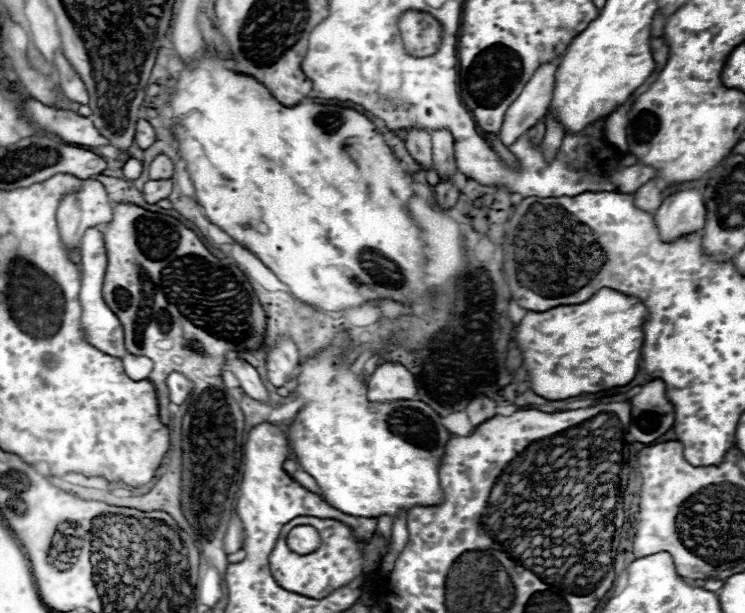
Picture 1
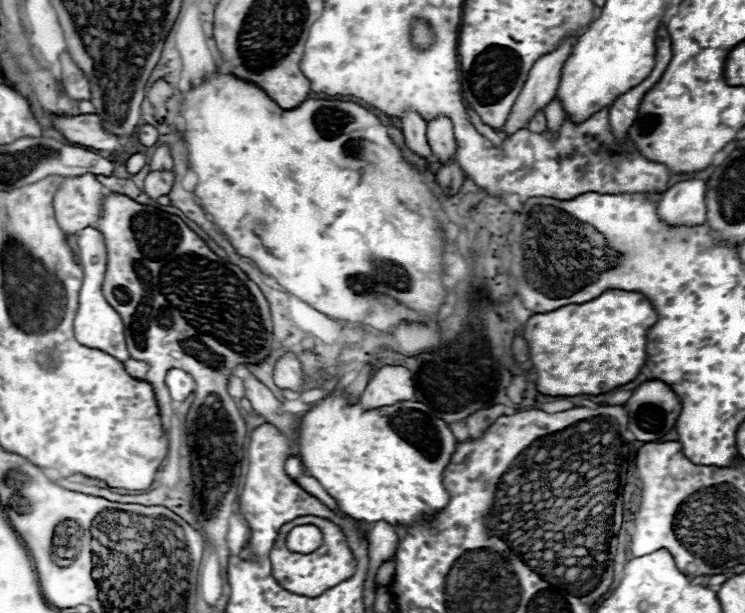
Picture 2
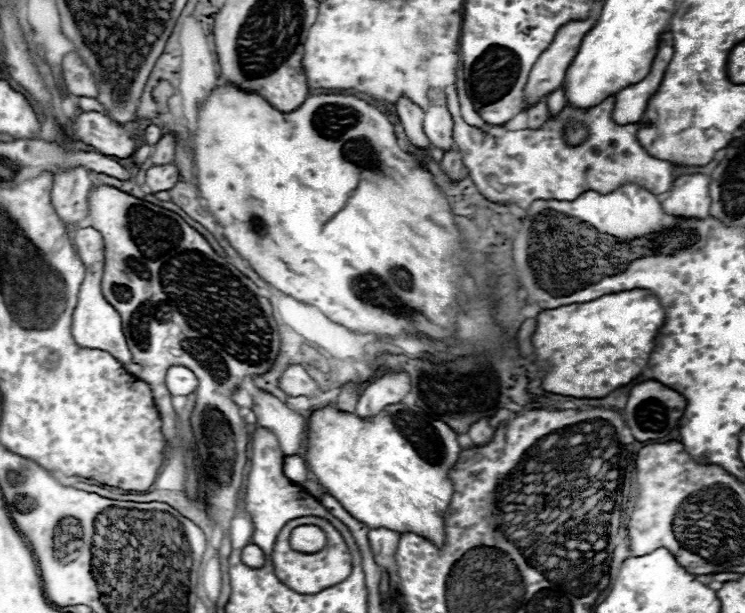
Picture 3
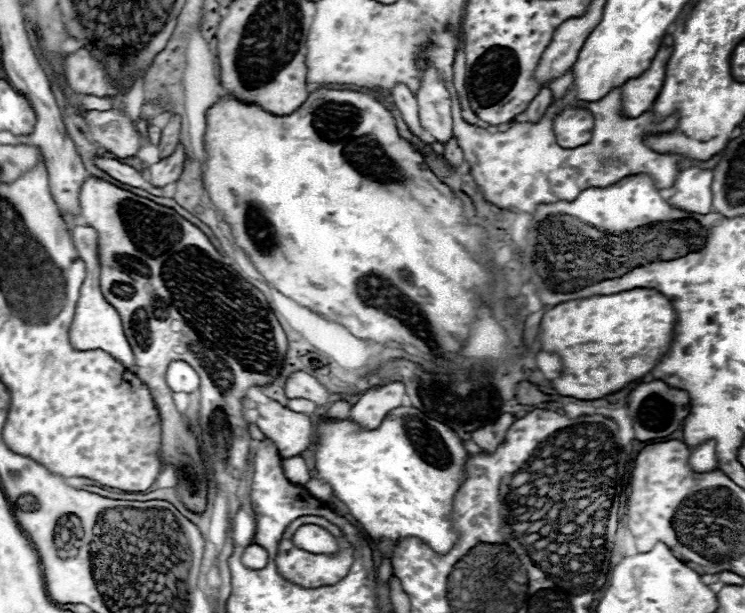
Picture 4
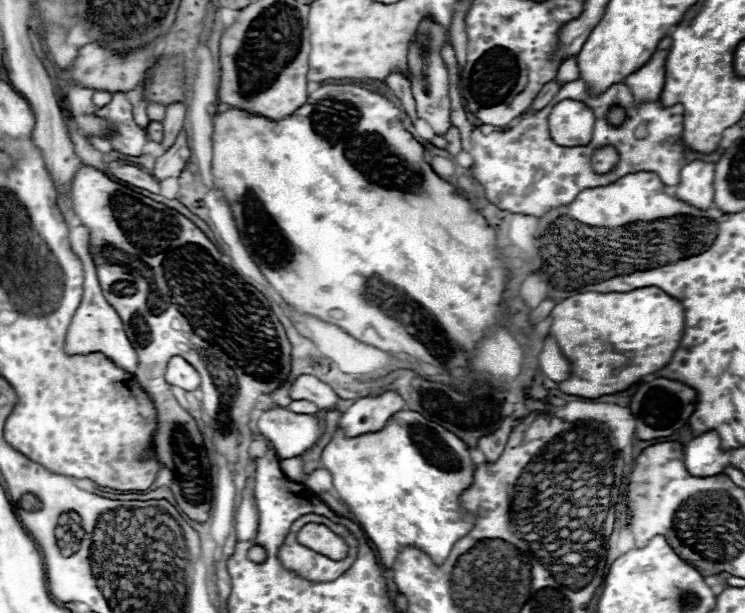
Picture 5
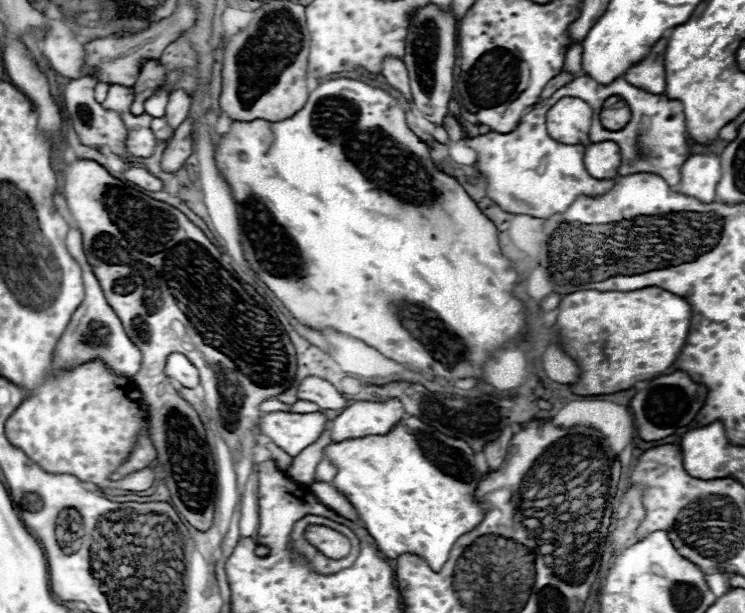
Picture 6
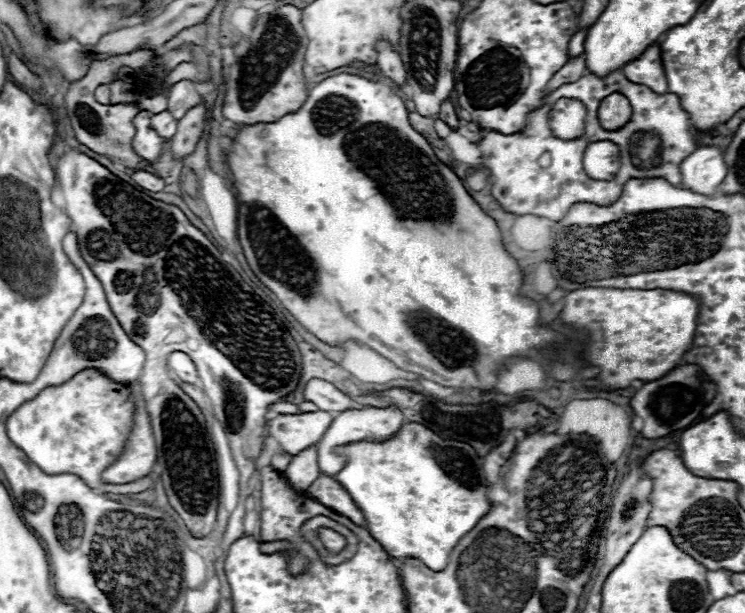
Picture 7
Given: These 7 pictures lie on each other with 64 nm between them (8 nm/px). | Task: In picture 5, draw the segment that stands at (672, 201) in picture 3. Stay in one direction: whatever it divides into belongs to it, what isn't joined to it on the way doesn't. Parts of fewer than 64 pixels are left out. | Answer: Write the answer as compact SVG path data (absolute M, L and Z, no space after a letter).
M694 160L686 164L680 172L680 182L676 186L676 198L698 206L698 208L710 208L714 202L714 174L716 164Z

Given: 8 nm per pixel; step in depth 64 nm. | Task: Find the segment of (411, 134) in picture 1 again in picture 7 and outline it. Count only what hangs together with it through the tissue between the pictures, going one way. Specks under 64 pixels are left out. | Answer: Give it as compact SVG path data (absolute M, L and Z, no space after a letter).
M380 40L376 42L376 52L378 52L378 68L388 76L392 78L396 84L404 84L406 80L406 70L404 70L404 64L398 56L396 50L392 50L392 44L388 44L388 40Z

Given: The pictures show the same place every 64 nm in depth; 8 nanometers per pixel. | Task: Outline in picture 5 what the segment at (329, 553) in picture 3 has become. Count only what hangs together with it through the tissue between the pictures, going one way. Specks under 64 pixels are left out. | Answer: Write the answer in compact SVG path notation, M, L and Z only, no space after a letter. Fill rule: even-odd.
M306 514L302 518L298 518L292 526L290 526L290 532L280 548L280 560L284 562L286 568L290 570L296 570L300 576L308 578L308 580L314 580L314 582L328 582L328 580L334 580L338 578L342 572L346 572L350 566L352 566L352 554L358 552L358 540L340 524L334 524L330 522L328 518L324 516L316 516L316 514ZM308 522L314 522L314 524L324 524L328 526L332 532L340 534L346 544L348 544L348 556L344 560L330 560L302 544L298 544L298 532L304 524Z

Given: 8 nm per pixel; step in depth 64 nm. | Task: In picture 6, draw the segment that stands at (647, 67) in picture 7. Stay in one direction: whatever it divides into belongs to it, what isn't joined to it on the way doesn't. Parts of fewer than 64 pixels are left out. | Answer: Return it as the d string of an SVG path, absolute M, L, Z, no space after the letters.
M648 54L642 62L628 68L624 78L652 94L662 94L666 90L666 78L664 78L664 56L662 54Z

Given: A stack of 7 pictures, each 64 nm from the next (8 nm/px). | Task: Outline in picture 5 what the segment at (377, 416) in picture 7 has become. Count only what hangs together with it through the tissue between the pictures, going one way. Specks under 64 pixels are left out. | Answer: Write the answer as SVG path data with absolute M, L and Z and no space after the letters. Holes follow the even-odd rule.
M386 392L382 396L358 398L340 418L338 428L346 436L354 438L368 432L380 432L386 422L404 408L404 400L398 392ZM318 468L314 470L308 480L306 480L306 486L314 492L314 494L320 494L322 490L332 490L332 474L324 468Z

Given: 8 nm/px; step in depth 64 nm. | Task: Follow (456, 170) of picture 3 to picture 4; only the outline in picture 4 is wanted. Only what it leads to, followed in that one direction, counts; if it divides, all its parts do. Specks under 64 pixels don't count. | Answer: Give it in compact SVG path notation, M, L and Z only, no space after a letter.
M452 136L452 140L448 140L448 144L446 144L446 148L444 148L444 158L454 166L454 168L458 168L460 166L460 162L462 162L462 148L458 146L458 142L456 142L456 138Z

